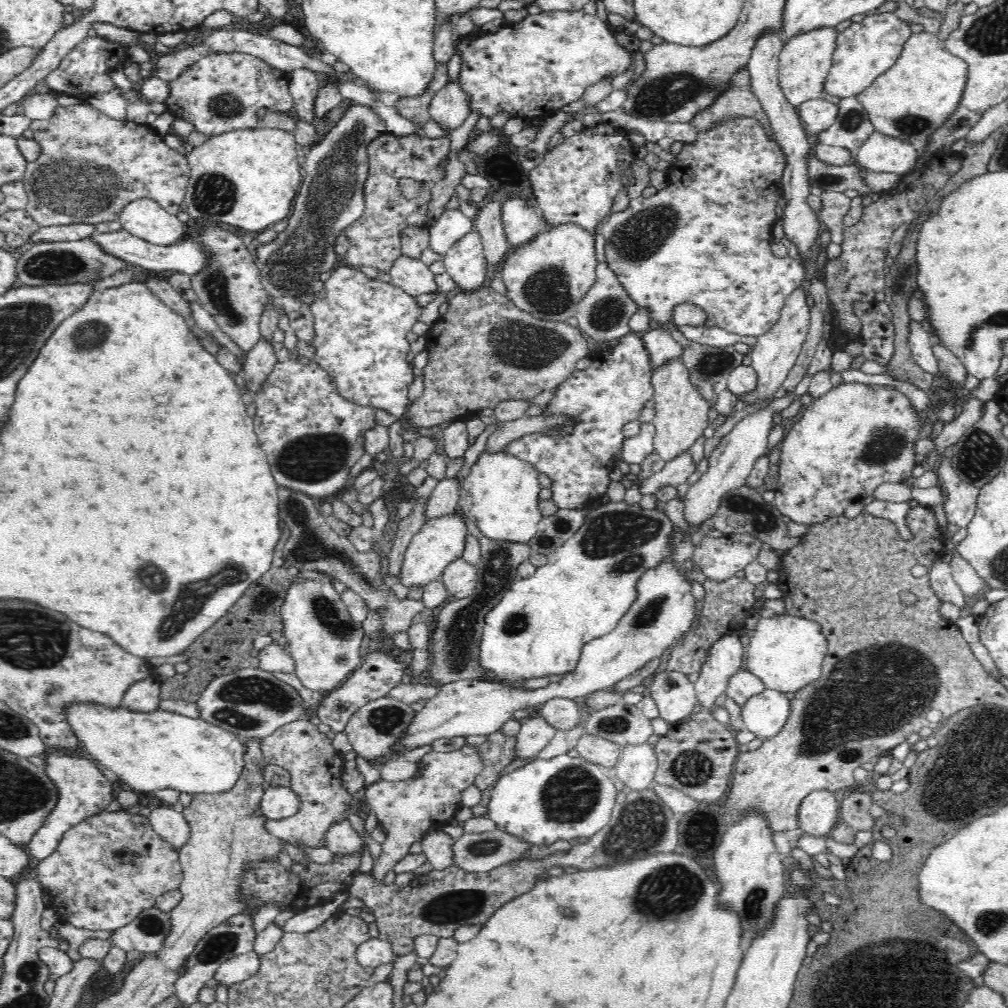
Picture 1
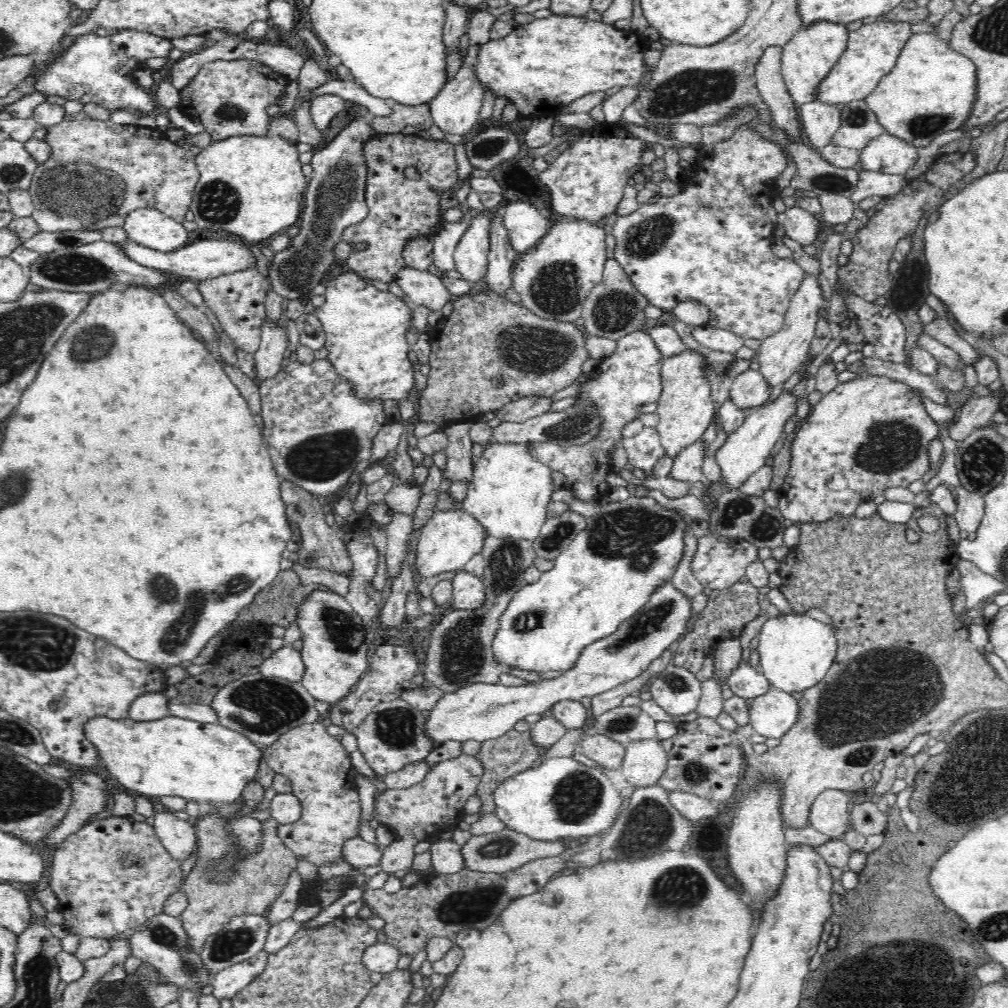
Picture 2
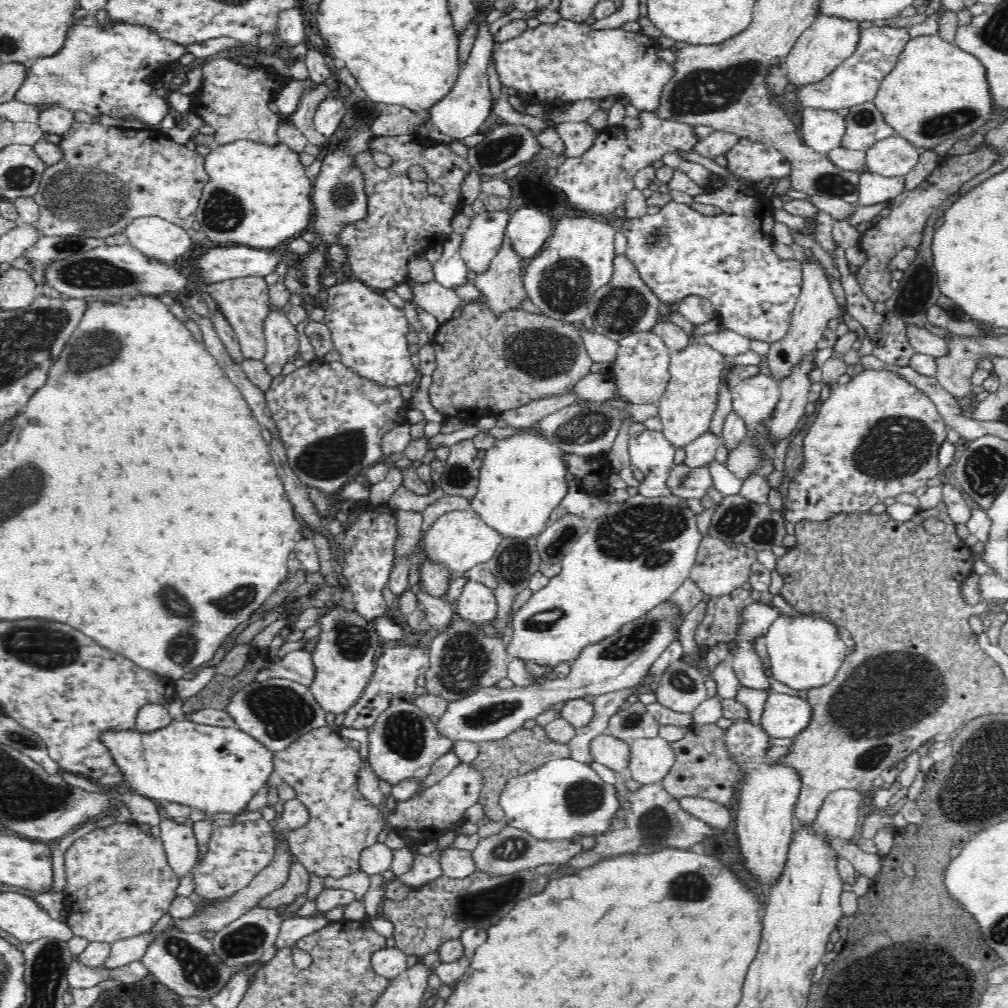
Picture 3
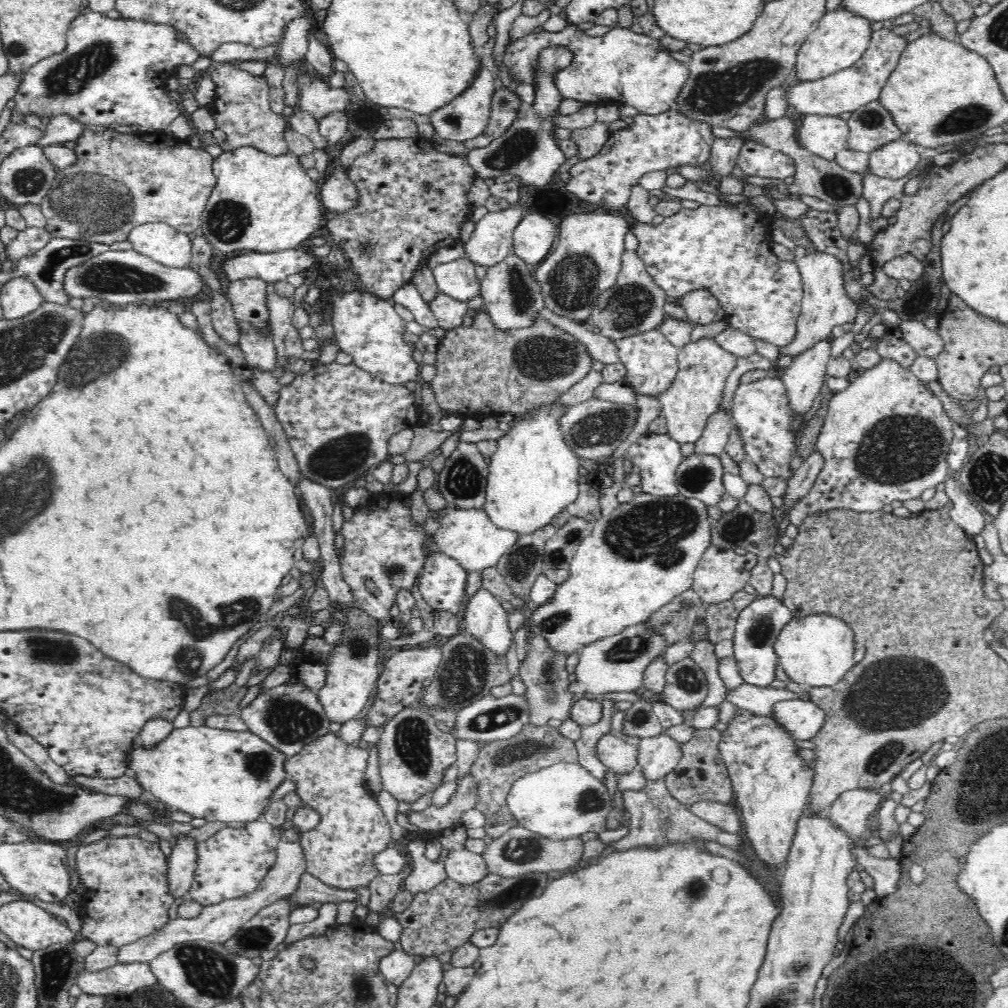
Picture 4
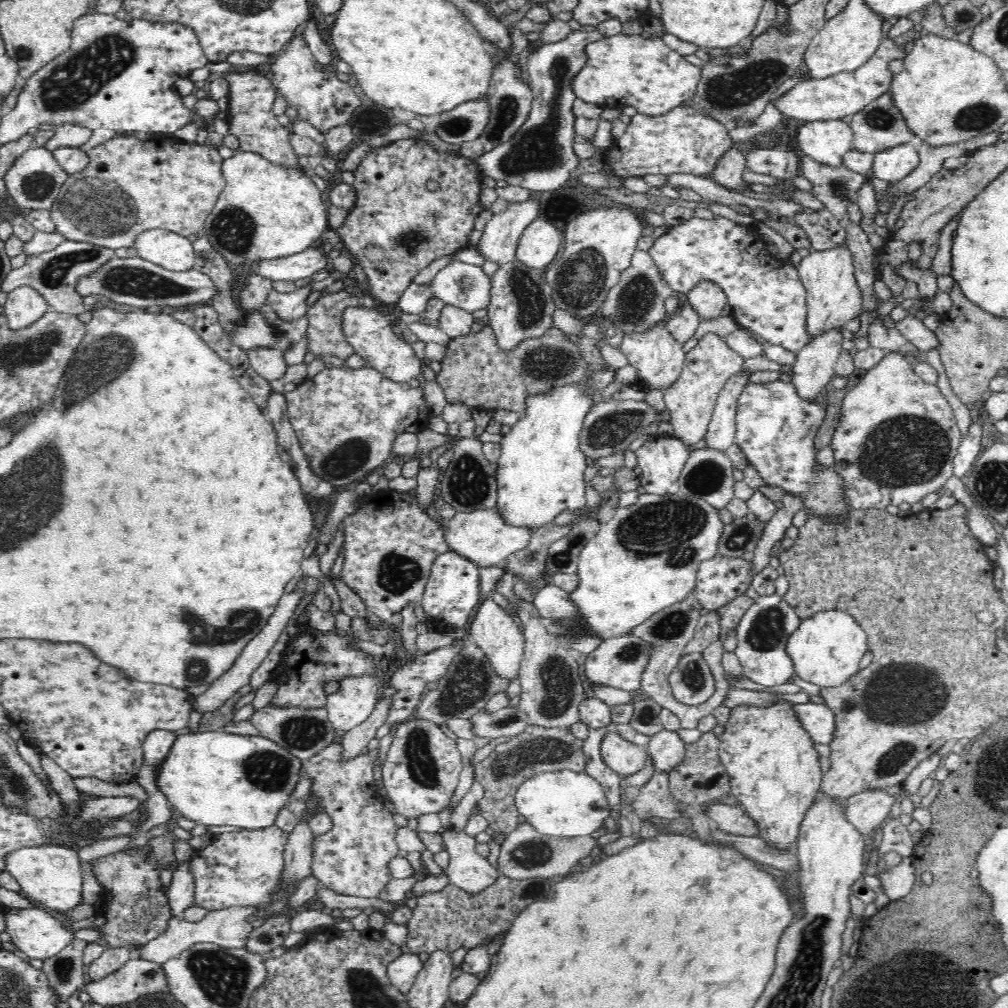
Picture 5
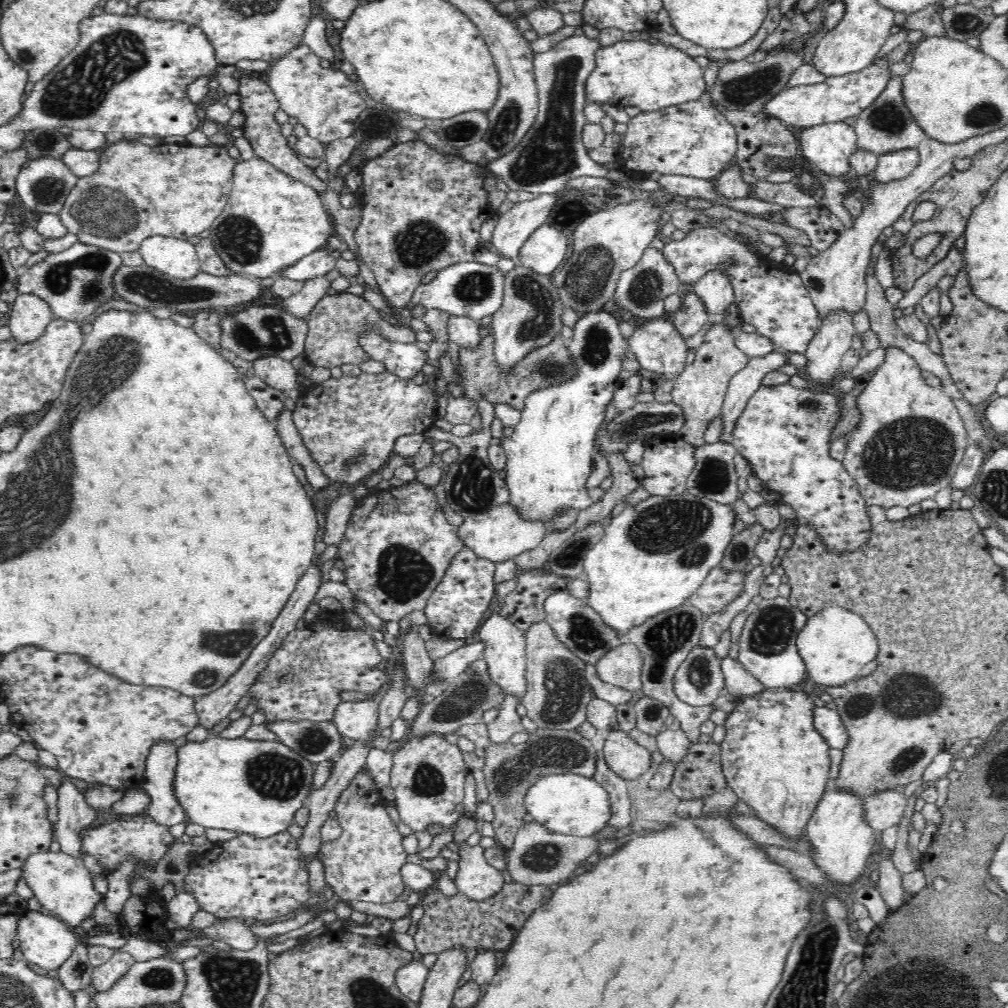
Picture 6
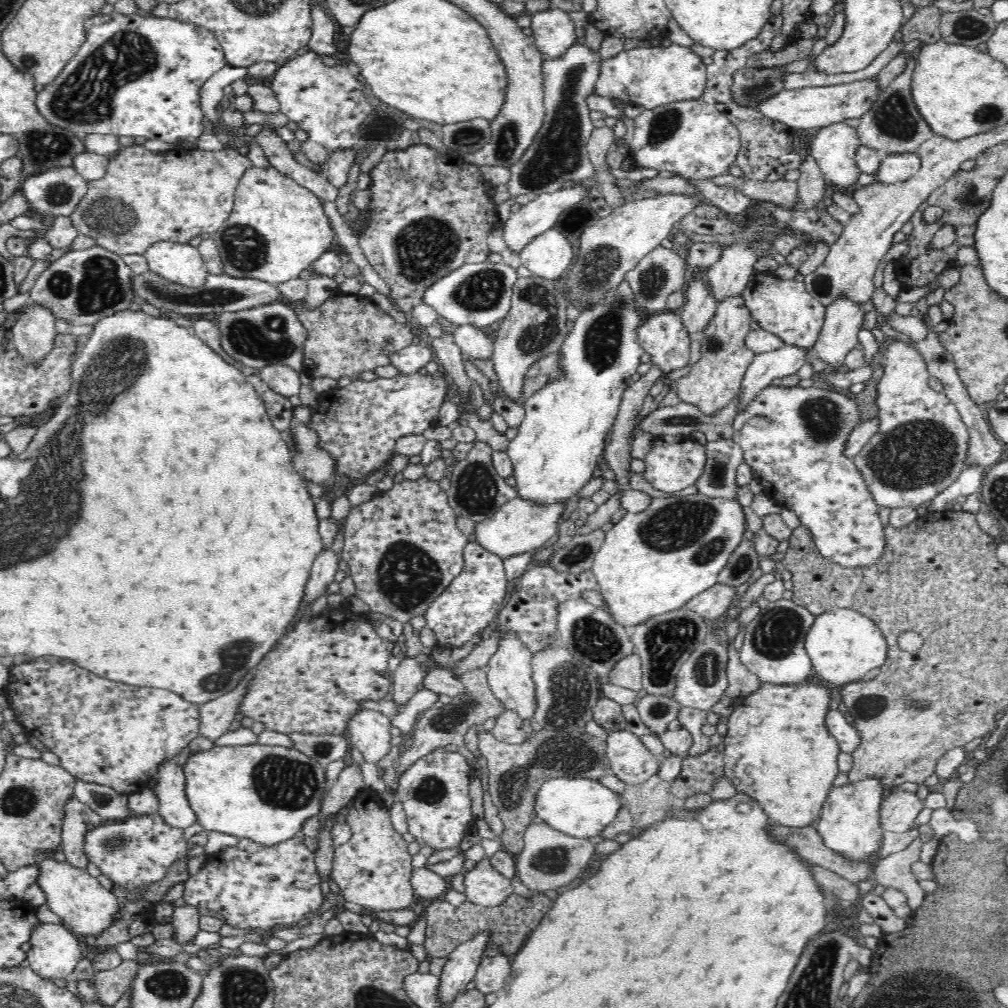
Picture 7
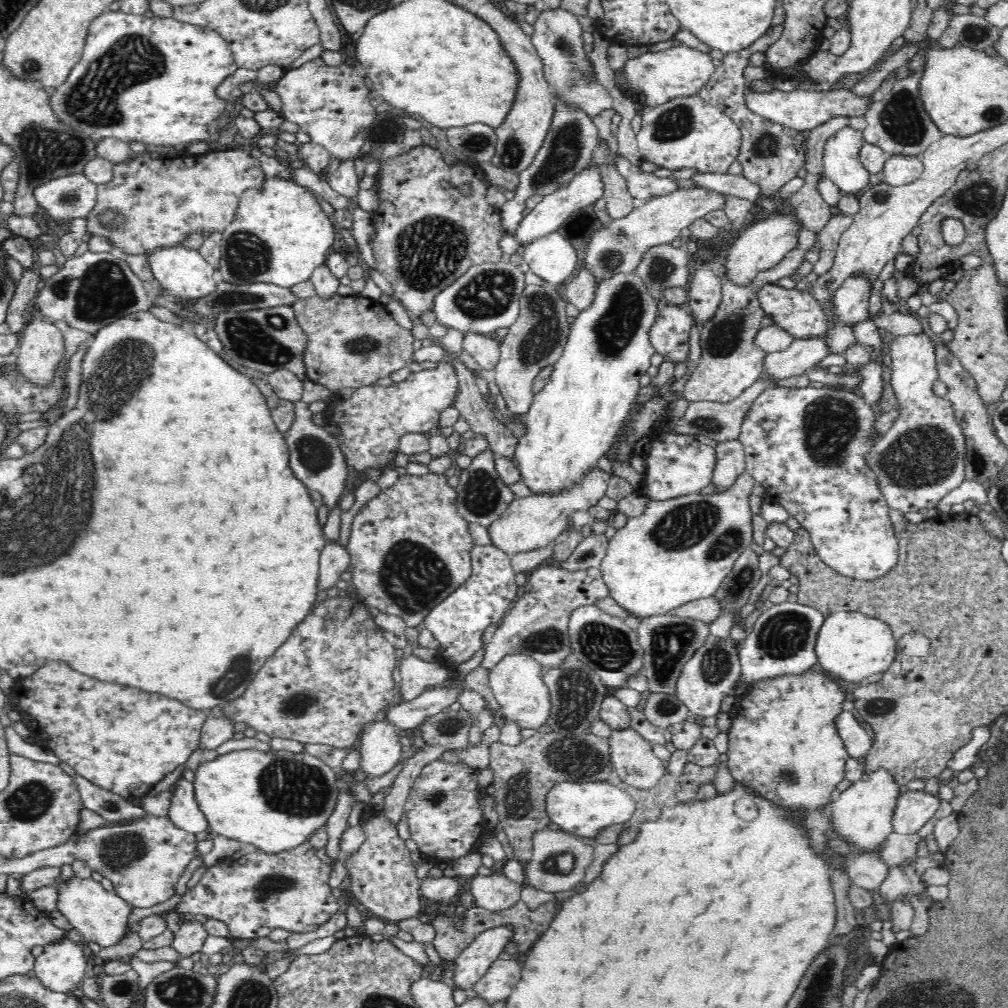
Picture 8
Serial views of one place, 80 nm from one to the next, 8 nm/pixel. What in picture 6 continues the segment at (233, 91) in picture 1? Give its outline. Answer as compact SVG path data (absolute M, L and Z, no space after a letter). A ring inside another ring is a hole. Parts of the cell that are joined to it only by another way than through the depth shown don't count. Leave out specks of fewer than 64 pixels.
M240 76L238 78L237 94L240 96L239 112L243 116L243 124L240 126L242 128L242 136L249 142L254 154L266 159L282 172L288 173L290 177L304 181L305 184L308 184L322 195L328 186L314 174L314 169L300 161L297 152L290 148L288 138L280 131L280 125L278 125L274 117L274 114L280 108L279 100L270 85L263 78Z

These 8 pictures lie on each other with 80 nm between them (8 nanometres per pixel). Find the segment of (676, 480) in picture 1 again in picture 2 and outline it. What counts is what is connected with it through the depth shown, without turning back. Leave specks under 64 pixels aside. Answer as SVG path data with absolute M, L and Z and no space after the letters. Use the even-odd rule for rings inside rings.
M699 439L676 455L672 460L672 470L668 472L667 477L678 482L704 484L707 480L702 473L705 456L704 443Z

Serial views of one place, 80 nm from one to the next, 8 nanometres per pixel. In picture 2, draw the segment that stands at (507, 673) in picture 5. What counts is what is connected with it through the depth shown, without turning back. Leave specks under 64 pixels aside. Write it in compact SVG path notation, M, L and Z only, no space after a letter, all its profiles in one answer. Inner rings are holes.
M456 569L452 576L453 607L474 610L483 607L484 589L480 578L466 569Z

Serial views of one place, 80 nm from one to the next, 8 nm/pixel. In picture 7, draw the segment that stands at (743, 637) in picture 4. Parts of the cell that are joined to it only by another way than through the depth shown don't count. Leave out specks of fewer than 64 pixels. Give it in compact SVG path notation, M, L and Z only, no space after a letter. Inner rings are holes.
M782 598L769 601L745 626L744 641L739 649L742 665L759 677L762 683L793 686L807 681L812 670L812 662L804 652L804 635L814 619L814 614L790 600Z

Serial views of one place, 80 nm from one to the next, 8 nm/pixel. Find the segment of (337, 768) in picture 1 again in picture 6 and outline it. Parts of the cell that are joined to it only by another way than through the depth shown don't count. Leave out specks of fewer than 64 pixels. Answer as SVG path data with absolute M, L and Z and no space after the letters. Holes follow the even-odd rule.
M366 764L356 770L345 787L331 810L341 833L329 841L321 841L316 854L324 880L341 899L378 903L400 899L397 894L404 884L399 866L406 861L407 853L396 822L385 811L388 804L380 797L376 781Z

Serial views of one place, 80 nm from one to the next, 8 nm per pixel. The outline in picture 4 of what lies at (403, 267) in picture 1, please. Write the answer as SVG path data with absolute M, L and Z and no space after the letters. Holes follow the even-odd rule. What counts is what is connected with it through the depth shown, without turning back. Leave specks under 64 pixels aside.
M440 290L425 303L436 317L438 325L444 330L462 324L463 317L469 312L466 303Z

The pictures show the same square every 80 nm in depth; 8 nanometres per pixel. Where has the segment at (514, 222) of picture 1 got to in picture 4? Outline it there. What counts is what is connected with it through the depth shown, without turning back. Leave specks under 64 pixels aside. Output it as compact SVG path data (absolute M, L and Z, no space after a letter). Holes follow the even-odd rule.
M536 212L524 213L512 230L513 254L529 266L536 266L557 240L557 224Z

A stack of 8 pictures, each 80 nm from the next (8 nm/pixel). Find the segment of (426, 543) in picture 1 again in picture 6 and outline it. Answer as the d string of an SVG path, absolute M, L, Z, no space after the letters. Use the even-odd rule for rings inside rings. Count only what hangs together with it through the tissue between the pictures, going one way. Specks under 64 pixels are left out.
M506 503L489 511L463 516L455 533L463 548L467 548L474 556L492 563L502 563L534 548L546 535L547 526L544 522L522 520Z

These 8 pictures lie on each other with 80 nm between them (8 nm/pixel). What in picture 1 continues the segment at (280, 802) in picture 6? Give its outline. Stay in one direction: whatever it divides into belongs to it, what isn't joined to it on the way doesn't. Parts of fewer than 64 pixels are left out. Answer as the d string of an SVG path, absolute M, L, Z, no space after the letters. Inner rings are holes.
M70 702L62 706L61 714L72 735L98 765L113 777L120 778L134 791L155 792L164 787L188 794L225 791L233 785L245 761L244 740L198 717L184 716L168 709L156 707L154 710L136 711L123 703L105 706L101 702Z

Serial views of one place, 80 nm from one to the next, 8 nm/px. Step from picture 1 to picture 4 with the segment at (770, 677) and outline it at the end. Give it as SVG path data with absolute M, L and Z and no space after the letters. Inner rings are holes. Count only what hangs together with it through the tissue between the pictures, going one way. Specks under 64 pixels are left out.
M822 612L802 617L792 616L772 639L772 650L781 675L786 674L790 683L799 684L805 690L837 684L854 664L856 643L851 628L840 619Z

